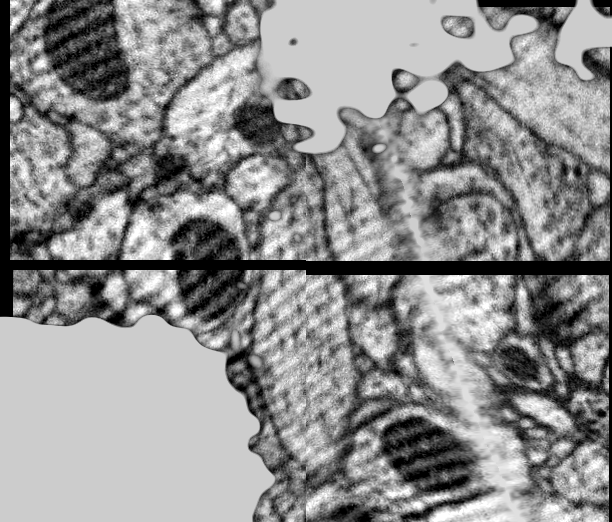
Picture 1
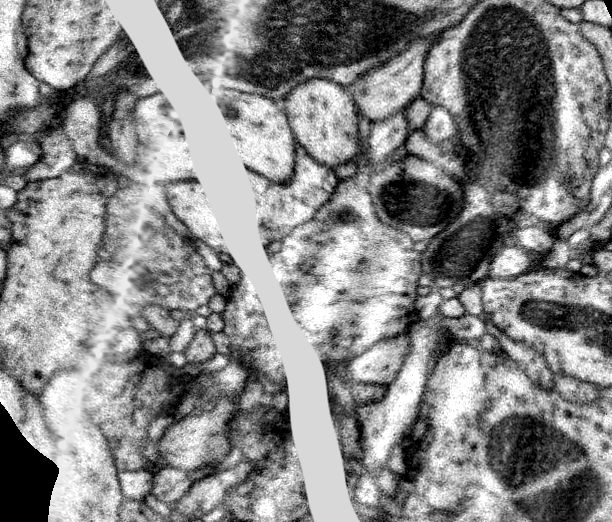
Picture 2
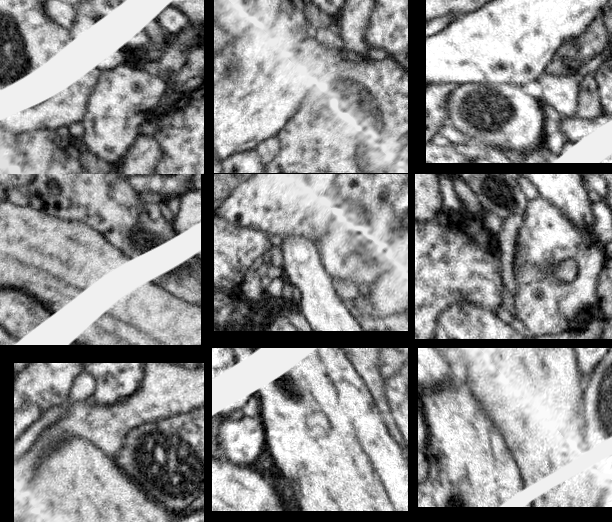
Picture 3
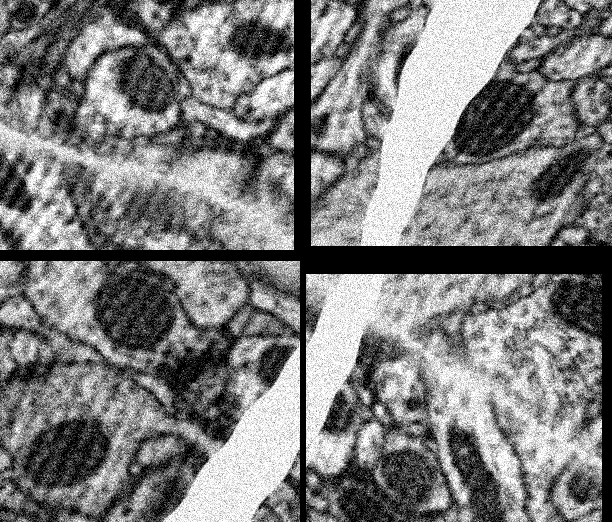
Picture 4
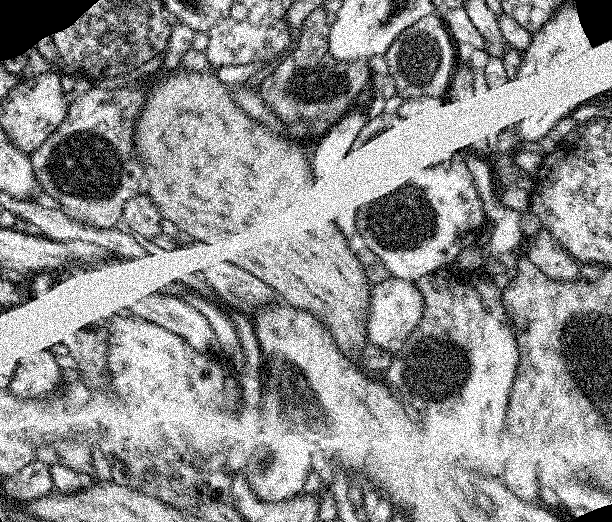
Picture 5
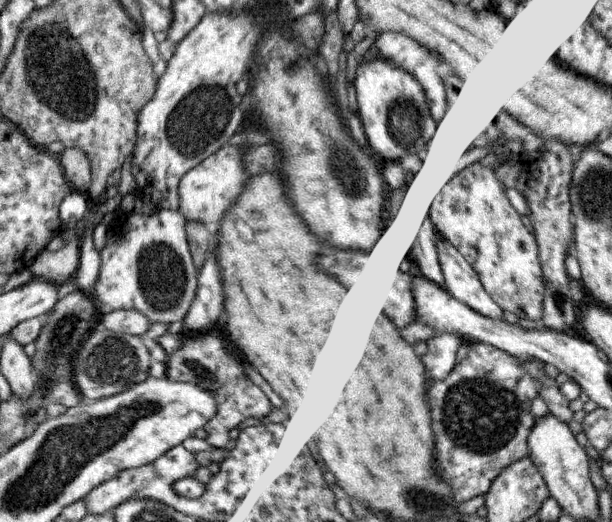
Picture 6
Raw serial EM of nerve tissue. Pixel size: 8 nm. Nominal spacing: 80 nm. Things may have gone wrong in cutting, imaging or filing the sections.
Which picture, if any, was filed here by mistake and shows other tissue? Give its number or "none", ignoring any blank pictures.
2

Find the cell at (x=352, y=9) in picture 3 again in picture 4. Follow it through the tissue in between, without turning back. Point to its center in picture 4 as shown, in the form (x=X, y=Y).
(x=150, y=452)

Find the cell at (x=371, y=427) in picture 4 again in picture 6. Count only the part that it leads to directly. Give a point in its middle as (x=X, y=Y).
(x=132, y=322)

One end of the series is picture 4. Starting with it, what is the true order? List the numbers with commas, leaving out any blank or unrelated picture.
4, 6, 5, 1, 3

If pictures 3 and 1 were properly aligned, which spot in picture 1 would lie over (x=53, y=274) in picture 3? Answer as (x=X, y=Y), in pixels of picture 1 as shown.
(x=569, y=80)

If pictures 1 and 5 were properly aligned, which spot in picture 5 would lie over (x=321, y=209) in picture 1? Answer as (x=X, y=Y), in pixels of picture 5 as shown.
(x=339, y=332)

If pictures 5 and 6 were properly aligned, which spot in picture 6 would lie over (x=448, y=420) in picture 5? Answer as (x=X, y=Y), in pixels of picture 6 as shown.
(x=211, y=74)

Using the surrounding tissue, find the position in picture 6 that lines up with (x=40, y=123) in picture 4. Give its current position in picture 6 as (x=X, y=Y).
(x=348, y=7)

